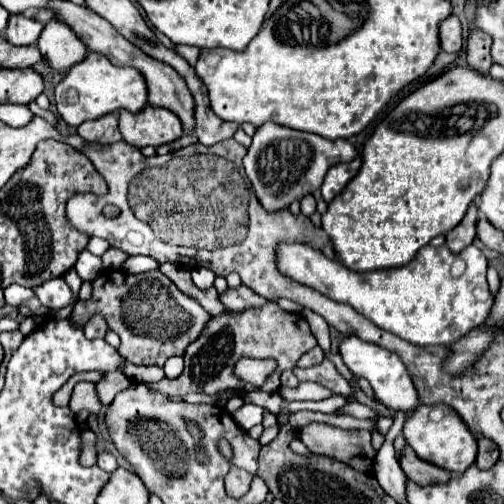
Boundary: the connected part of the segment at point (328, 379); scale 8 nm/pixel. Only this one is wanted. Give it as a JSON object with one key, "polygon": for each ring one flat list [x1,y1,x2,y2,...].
{"polygon":[[323,359,323,363,309,367,309,369,295,369,295,375,299,381,315,381,315,383,321,383,323,387,331,389,337,395,353,397,351,385,339,375,339,371,335,369,335,365,329,359]]}

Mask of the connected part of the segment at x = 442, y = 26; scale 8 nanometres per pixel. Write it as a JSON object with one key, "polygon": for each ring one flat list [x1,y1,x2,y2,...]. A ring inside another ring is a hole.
{"polygon":[[449,15,439,23,439,45,447,53,457,53,463,45,463,35,461,35,461,23,455,15]]}

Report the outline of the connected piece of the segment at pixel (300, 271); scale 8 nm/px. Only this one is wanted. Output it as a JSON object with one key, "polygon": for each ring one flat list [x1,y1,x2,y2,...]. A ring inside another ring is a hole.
{"polygon":[[281,243,277,247,277,263,283,275,291,275,293,281,309,285,339,303,351,305,377,327,413,345,451,345,473,327,483,325,491,315,493,296,485,279,487,259,475,245,465,247,461,253,451,253,445,245,427,245,407,267,359,273,349,271,343,263,327,259,313,247],[457,263,463,263,461,271]]}

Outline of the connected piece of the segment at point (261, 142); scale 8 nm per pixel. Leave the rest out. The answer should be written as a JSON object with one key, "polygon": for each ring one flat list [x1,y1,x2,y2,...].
{"polygon":[[263,123,253,135,253,143,243,157,243,167,259,203,265,211,273,213,287,209,293,201,301,201,305,195,315,195,329,167,343,161,347,163,355,157,357,149,349,141,329,141,325,137,295,131,277,123]]}

